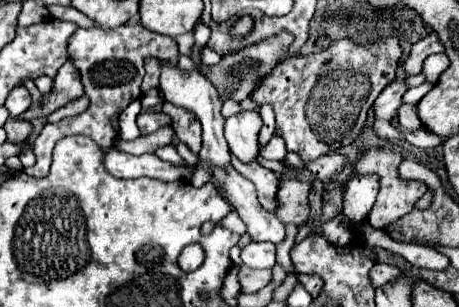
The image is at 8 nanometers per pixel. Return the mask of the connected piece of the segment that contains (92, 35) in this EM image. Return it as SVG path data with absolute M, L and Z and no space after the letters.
M120 26L116 30L104 28L78 28L68 42L68 58L74 62L80 72L80 80L84 84L86 96L90 98L90 106L86 112L74 118L66 118L56 124L46 124L38 138L34 140L36 166L24 170L28 176L44 178L50 170L54 144L66 136L82 134L92 138L100 148L110 148L118 136L118 114L140 96L140 84L144 78L144 60L148 56L162 56L164 60L178 62L178 46L174 40L148 32L142 26Z

